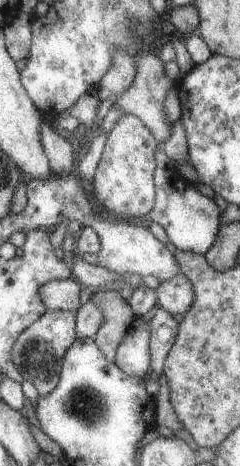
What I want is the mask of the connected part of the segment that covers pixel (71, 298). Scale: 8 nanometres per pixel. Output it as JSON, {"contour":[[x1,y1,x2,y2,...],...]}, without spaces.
{"contour":[[73,277,56,279,39,288,40,300,49,309,74,311,80,308,81,284]]}

